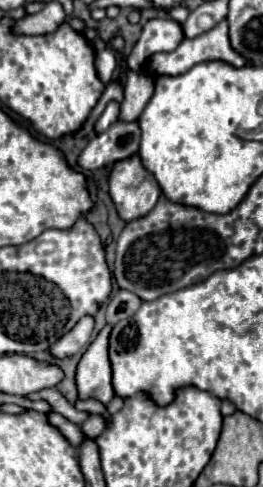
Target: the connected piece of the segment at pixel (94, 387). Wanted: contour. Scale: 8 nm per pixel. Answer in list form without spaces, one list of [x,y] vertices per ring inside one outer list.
[[[106,325],[78,363],[76,385],[78,385],[80,399],[94,397],[102,403],[108,403],[114,397],[112,363],[108,357],[110,333],[112,333],[112,325]]]

